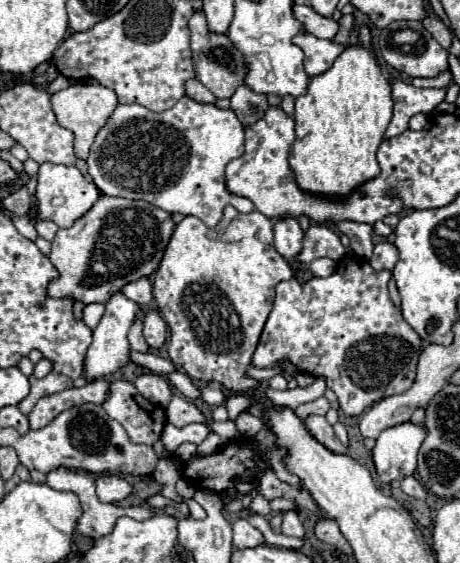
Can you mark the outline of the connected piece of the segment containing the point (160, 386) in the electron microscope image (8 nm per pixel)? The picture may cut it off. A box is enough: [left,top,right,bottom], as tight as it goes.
[135,374,173,408]

